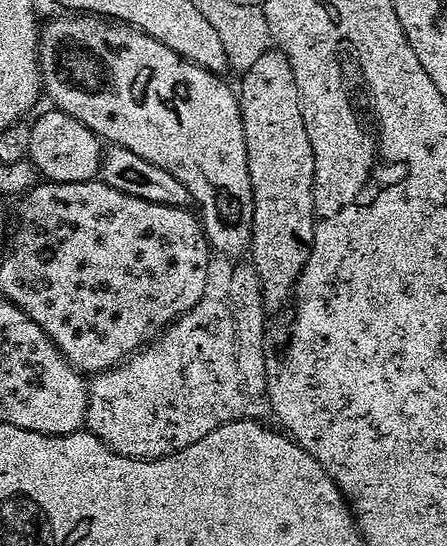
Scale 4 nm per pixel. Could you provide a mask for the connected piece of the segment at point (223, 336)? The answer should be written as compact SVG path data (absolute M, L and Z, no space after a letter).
M205 297L204 301L198 303L194 310L182 315L156 341L148 343L143 350L136 351L127 362L120 363L115 370L105 370L104 373L95 375L91 379L90 393L88 396L87 429L94 437L100 438L107 446L113 447L116 453L124 454L127 458L143 458L145 460L168 458L171 454L177 454L186 448L190 448L190 444L198 444L198 440L210 436L210 432L214 432L231 422L241 421L245 417L244 409L247 408L250 402L246 397L243 380L239 374L239 366L236 363L234 316L231 314L231 308L227 301L220 299L219 302L218 299L212 297Z

